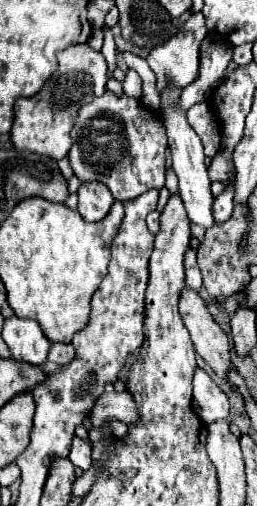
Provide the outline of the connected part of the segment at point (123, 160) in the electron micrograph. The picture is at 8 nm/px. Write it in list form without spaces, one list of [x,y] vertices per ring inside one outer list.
[[[105,92],[81,106],[77,124],[73,124],[73,146],[67,154],[73,174],[81,182],[105,184],[119,202],[133,200],[143,192],[165,186],[167,136],[155,112],[141,106],[139,100]]]

